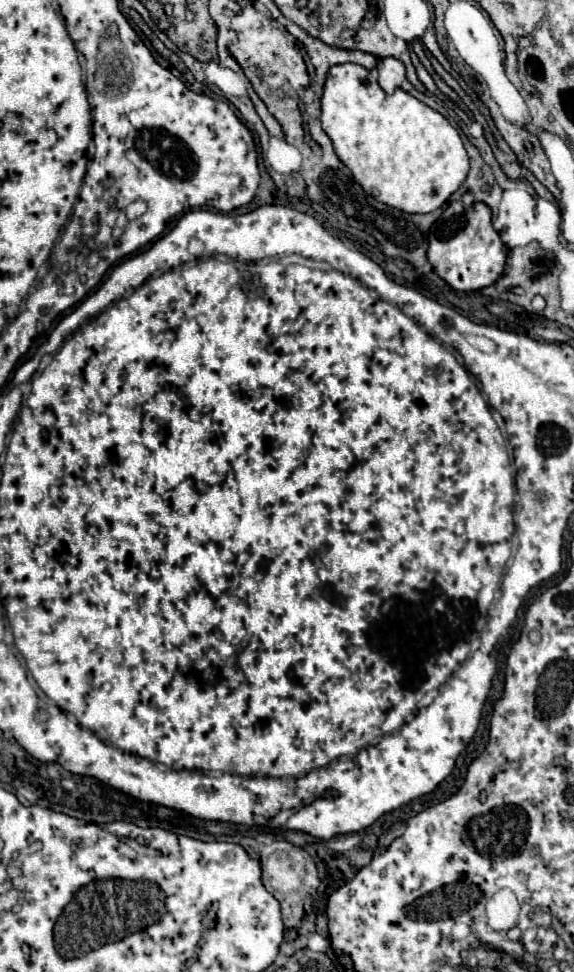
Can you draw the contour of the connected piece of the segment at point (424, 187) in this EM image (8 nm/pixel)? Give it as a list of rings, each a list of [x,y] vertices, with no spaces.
[[[337,64],[329,68],[321,96],[321,124],[333,142],[335,154],[367,194],[377,202],[411,214],[425,214],[443,206],[469,172],[469,156],[461,136],[439,112],[401,88],[387,94],[377,84],[375,70],[371,72],[359,64]]]

